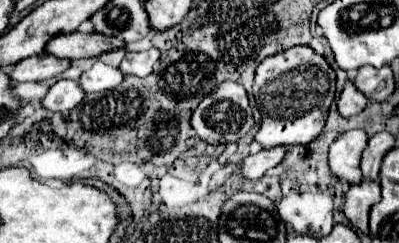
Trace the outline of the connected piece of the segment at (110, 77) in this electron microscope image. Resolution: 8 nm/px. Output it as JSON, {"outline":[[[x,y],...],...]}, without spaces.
{"outline":[[[96,61],[88,71],[82,73],[80,87],[84,91],[108,91],[108,89],[114,89],[116,85],[120,85],[122,79],[124,79],[124,75],[120,73],[120,69],[110,67],[102,61]]]}

